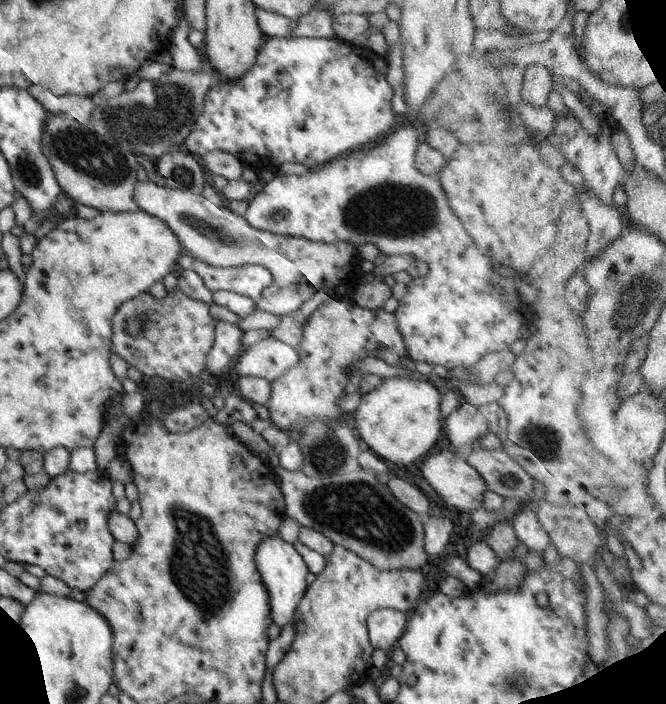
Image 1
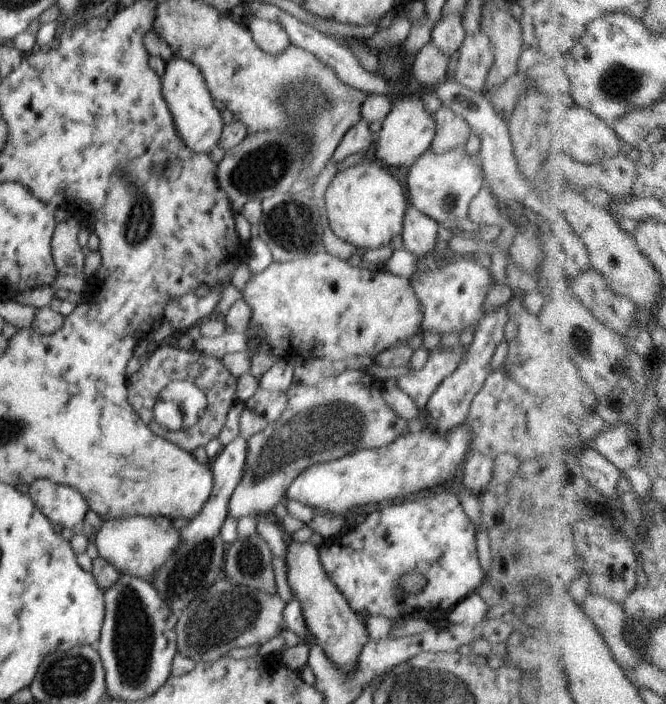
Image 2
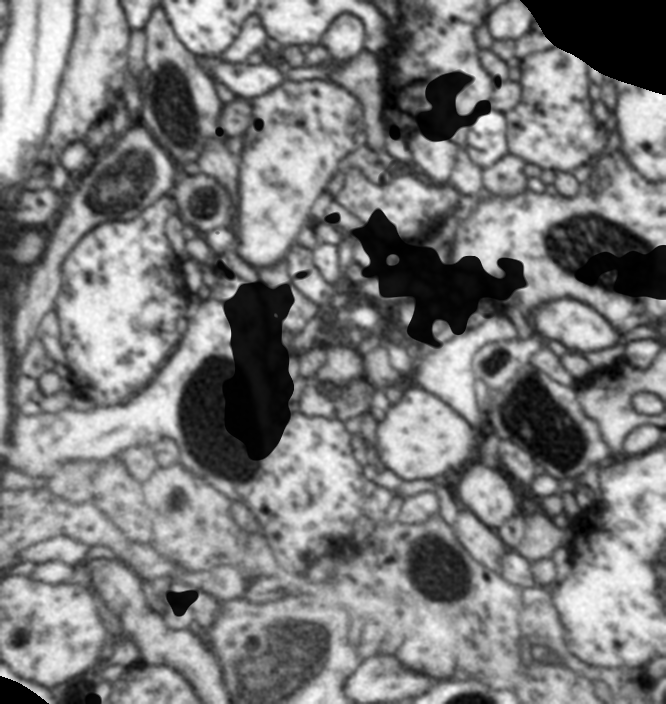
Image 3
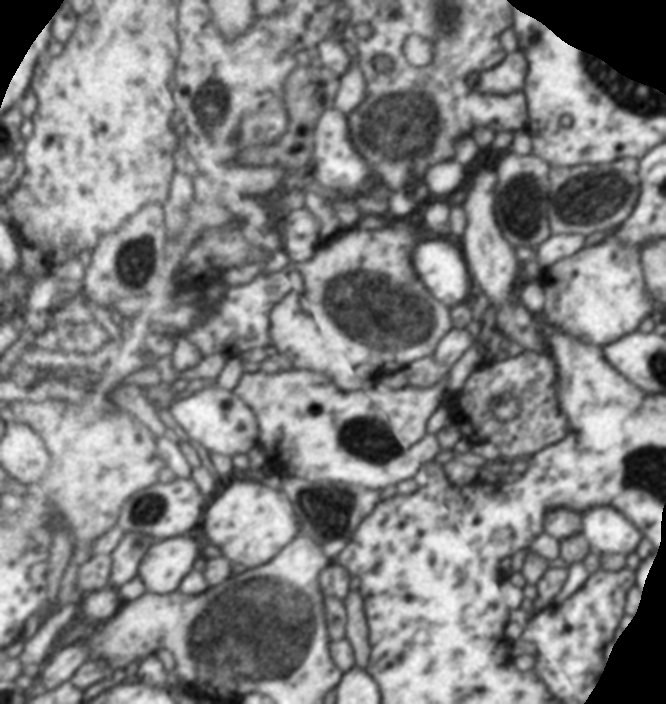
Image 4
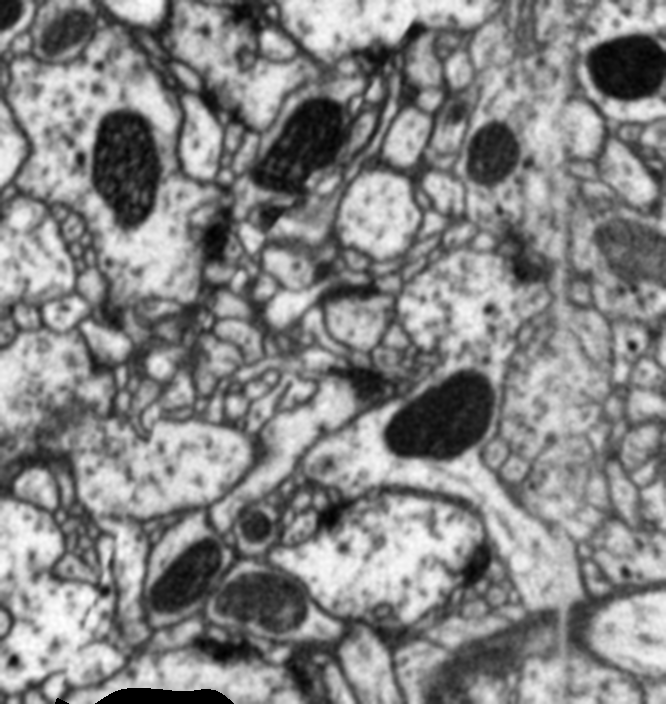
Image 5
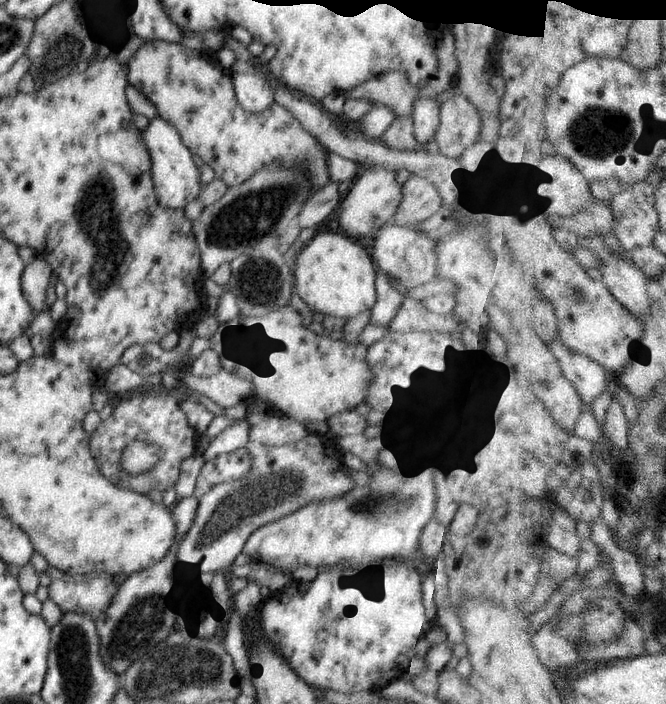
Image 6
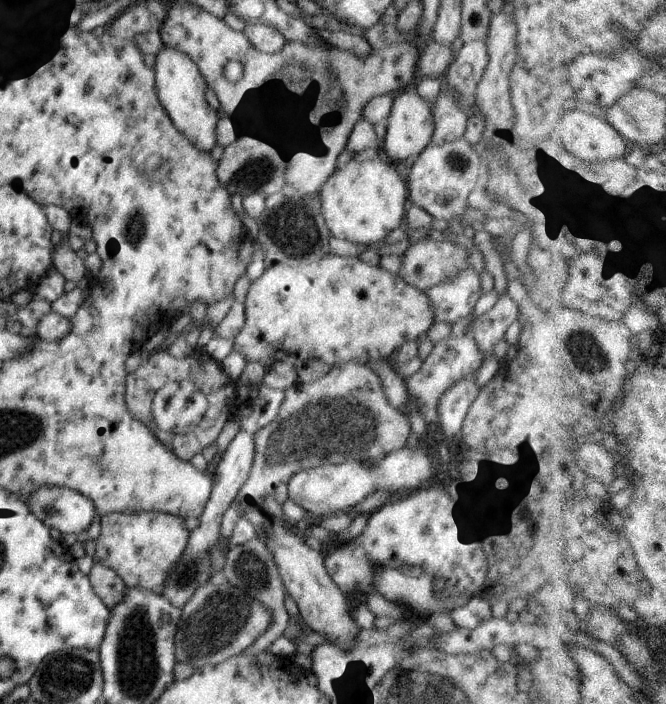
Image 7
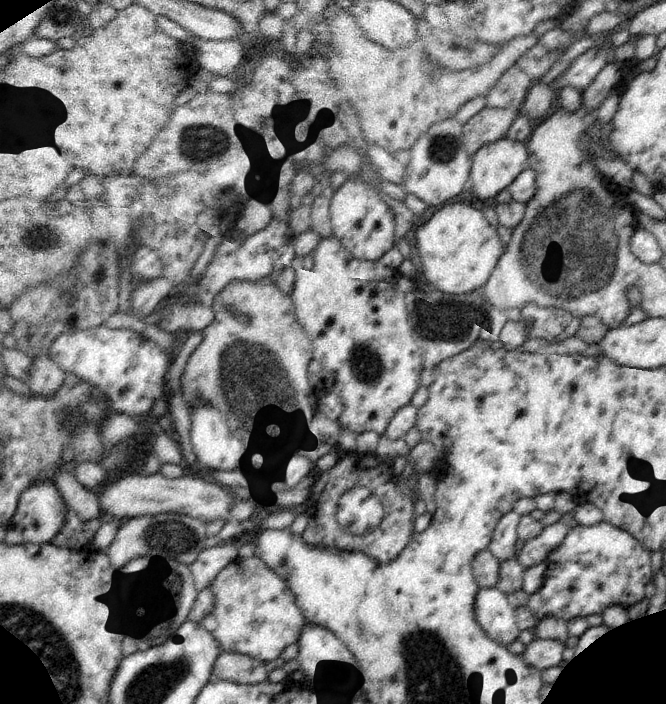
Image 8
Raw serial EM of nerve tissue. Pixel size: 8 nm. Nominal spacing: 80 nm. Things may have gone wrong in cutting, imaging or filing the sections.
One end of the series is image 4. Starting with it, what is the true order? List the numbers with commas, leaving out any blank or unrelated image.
4, 8, 7, 2, 6, 1, 5, 3

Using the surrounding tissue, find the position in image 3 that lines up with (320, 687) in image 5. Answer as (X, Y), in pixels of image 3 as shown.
(25, 193)

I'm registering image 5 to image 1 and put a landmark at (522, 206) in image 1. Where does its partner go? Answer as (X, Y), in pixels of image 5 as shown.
(561, 378)

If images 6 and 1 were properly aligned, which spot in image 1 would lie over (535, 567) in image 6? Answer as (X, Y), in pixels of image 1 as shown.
(495, 76)

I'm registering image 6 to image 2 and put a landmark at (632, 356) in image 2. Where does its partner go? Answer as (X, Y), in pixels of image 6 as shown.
(597, 407)

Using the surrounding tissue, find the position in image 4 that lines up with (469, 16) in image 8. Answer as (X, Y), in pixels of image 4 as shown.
(20, 537)

